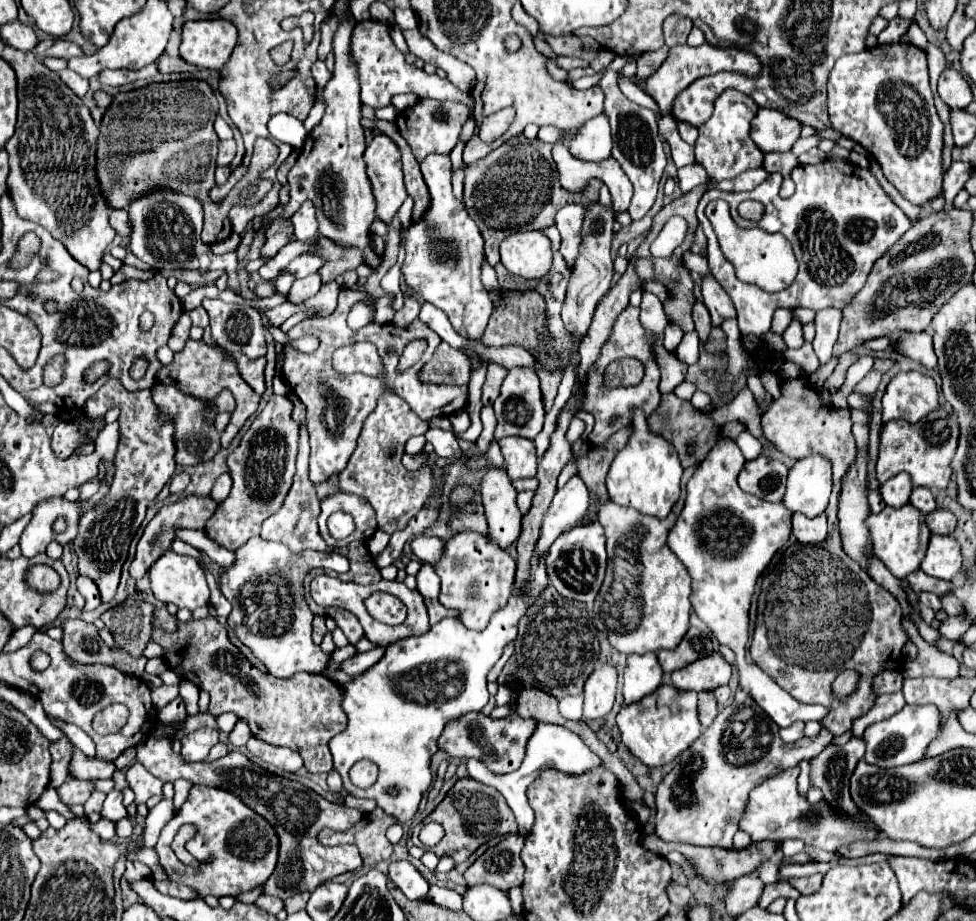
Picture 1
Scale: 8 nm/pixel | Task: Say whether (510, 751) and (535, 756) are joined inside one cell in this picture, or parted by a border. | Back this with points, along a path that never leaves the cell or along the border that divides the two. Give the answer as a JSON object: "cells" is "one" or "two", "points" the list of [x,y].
{"cells":"two","points":[[472,759],[479,760],[494,774],[504,775],[518,770],[525,758],[526,744],[536,729],[537,721]]}

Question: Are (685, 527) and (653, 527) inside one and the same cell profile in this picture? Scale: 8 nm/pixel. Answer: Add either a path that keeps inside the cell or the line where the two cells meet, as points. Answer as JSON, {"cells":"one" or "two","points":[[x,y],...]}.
{"cells":"two","points":[[674,524],[674,527],[668,534],[666,544],[692,577],[691,596],[689,597],[691,607]]}

